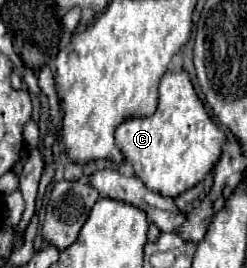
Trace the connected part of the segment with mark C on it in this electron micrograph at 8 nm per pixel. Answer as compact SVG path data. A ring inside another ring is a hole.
M176 71L162 77L158 109L152 117L130 119L116 129L116 145L134 167L134 175L150 189L164 197L178 197L192 185L200 183L220 159L224 133L208 117L204 103L198 99L188 73Z

